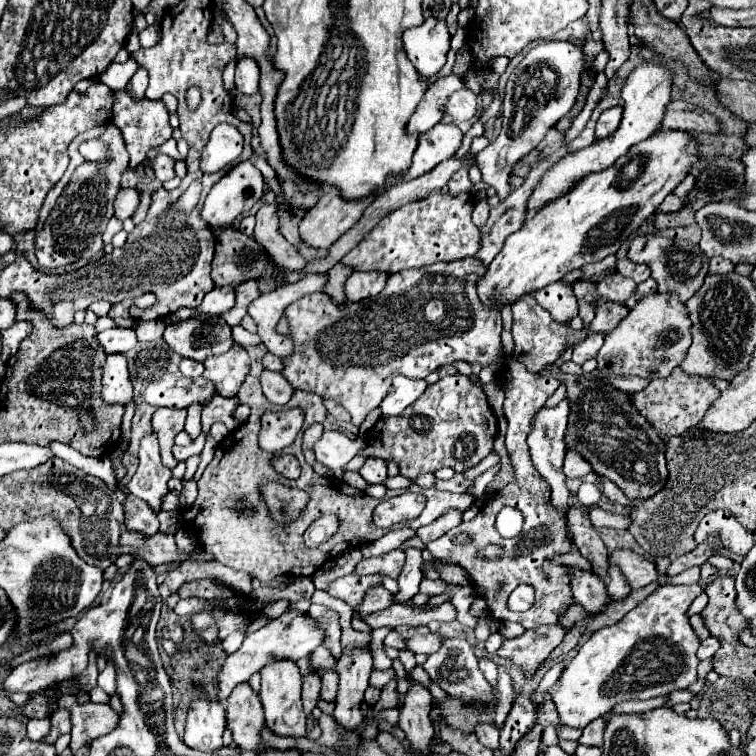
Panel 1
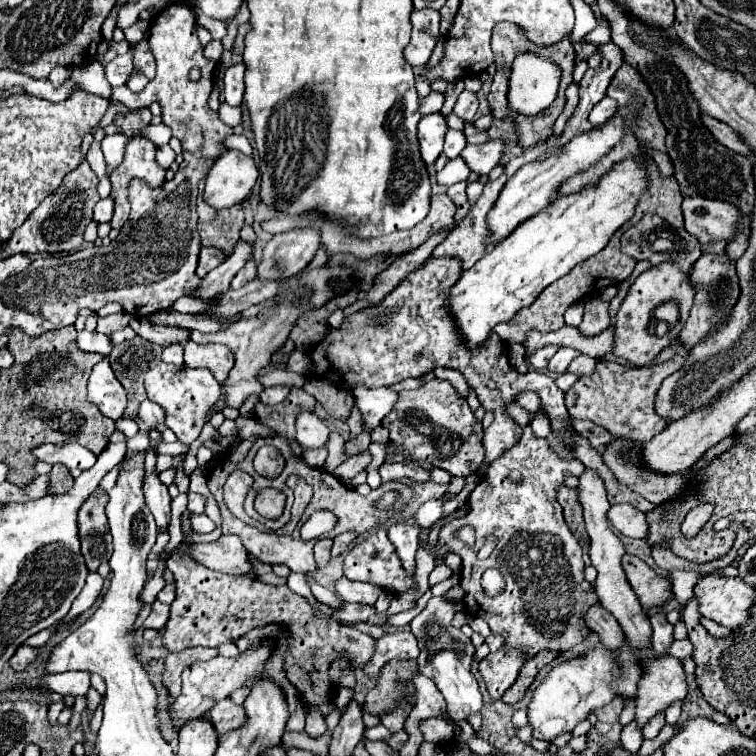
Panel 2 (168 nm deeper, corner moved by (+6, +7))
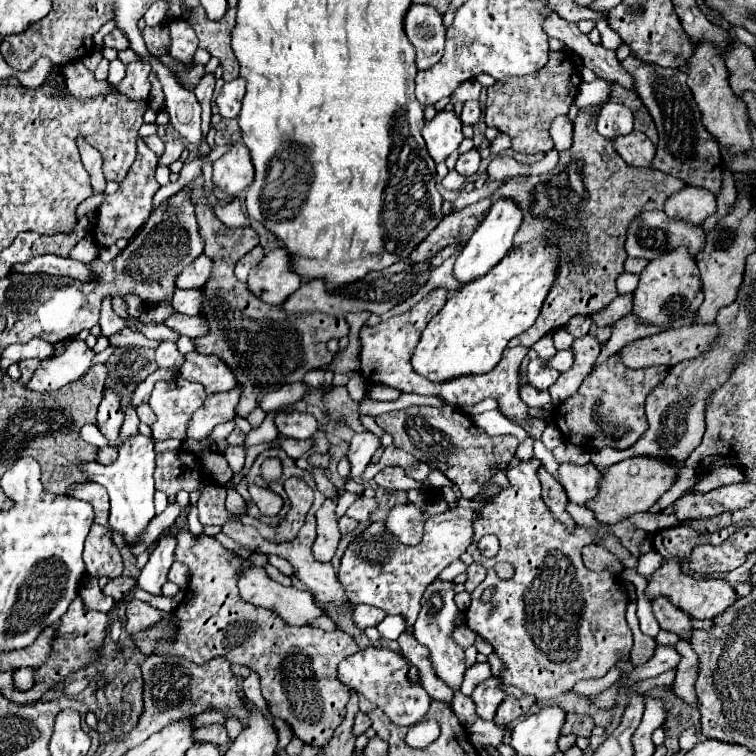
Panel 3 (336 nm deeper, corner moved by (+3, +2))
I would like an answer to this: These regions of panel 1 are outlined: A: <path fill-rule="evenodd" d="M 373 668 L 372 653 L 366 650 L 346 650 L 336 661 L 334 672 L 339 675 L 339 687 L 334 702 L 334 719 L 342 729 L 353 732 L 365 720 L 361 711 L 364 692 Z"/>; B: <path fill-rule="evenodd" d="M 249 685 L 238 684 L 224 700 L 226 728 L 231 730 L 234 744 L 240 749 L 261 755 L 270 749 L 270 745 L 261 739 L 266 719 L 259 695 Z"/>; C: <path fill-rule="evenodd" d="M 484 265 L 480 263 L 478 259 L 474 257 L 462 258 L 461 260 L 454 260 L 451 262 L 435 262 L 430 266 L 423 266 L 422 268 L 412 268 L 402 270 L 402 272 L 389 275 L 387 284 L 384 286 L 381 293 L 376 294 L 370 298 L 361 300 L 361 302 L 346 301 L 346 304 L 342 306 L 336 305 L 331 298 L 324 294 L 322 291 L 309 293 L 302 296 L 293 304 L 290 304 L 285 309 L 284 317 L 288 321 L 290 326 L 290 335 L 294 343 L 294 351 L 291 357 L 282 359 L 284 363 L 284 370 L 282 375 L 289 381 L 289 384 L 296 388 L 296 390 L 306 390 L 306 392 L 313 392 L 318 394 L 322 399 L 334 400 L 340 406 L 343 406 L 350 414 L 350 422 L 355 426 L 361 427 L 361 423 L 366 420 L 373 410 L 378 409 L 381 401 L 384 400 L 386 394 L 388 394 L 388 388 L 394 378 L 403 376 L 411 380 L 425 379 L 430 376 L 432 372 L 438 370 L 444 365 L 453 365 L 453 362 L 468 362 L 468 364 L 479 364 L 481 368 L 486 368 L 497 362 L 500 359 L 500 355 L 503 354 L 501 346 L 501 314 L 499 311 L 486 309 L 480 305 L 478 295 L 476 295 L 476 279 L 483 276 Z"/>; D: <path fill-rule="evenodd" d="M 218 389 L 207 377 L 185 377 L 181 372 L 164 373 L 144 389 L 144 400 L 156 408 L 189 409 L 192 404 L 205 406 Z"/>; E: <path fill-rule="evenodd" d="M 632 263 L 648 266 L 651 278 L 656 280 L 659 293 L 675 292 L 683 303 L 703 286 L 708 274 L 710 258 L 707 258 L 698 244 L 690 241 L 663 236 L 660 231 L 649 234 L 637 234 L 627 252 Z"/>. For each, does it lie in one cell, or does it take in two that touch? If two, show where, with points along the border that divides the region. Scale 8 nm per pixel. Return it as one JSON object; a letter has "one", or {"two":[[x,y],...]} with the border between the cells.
{"A":"one","B":"one","C":"one","D":"one","E":"one"}

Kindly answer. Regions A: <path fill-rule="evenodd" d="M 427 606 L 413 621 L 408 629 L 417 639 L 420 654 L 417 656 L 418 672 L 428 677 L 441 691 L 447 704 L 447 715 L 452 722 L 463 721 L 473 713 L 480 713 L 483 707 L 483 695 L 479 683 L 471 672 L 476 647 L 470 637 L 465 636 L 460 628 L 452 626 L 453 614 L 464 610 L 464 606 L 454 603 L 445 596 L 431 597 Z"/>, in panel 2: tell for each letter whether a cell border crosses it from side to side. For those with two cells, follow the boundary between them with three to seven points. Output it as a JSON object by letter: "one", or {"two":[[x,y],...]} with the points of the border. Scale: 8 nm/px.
{"A":"one"}

